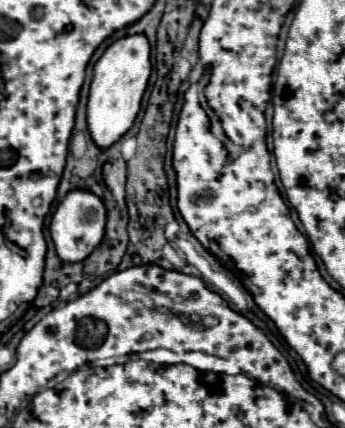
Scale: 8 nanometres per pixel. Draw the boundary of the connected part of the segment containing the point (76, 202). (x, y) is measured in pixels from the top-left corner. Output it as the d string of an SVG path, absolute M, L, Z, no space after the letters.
M87 190L67 192L67 196L59 202L59 206L51 218L51 224L49 224L49 232L55 242L55 250L57 250L59 258L65 262L85 260L101 242L101 238L105 234L105 222L107 222L105 206L93 192L87 192Z

